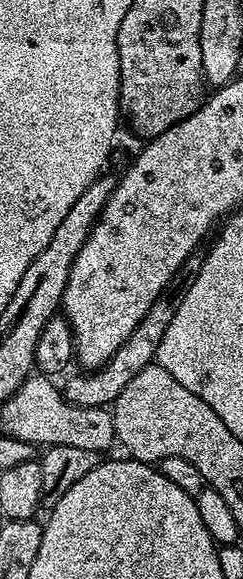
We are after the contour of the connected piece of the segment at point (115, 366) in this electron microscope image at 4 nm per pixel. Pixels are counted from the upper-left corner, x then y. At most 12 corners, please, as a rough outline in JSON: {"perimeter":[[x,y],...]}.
{"perimeter":[[202,256],[186,259],[106,363],[68,376],[63,394],[109,407],[156,360]]}

